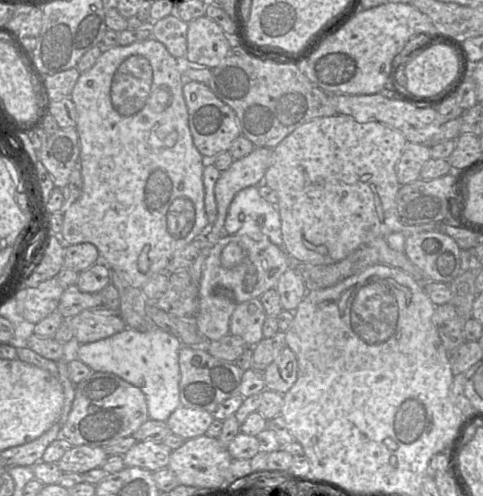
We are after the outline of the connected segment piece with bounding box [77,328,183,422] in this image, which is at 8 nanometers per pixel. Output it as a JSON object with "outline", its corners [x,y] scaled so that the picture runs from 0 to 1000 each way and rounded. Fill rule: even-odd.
{"outline":[[[331,661],[302,669],[257,663],[224,681],[164,698],[159,724],[193,750],[234,752],[288,782],[300,796],[313,847],[344,851],[375,819],[371,794],[371,683]]]}

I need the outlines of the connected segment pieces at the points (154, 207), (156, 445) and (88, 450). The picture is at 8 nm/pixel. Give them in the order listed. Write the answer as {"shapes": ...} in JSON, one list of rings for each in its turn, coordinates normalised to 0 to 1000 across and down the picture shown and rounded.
{"shapes":[[[[321,77],[277,85],[263,93],[236,93],[213,99],[197,129],[166,153],[149,181],[145,198],[159,224],[157,264],[164,276],[166,339],[172,379],[166,397],[155,403],[130,435],[124,480],[135,494],[188,490],[203,502],[207,522],[226,540],[248,544],[267,569],[294,581],[315,558],[342,548],[342,540],[360,510],[408,480],[418,480],[435,452],[422,417],[420,343],[424,321],[402,292],[391,256],[389,220],[379,190],[379,121],[358,115],[346,97]]],[[[290,889],[253,919],[259,942],[288,942],[323,952],[350,938],[356,907],[335,891]]],[[[153,899],[118,931],[130,954],[174,956],[197,944],[209,944],[224,917],[209,901]]]]}

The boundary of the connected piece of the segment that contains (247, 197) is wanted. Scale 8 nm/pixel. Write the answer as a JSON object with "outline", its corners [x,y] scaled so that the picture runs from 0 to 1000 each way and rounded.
{"outline":[[[516,375],[495,385],[482,399],[464,450],[464,472],[489,472],[493,468],[511,470],[522,476],[526,470],[532,474],[549,474],[565,492],[586,498],[586,482],[582,468],[580,431],[571,413],[561,411],[542,399],[536,391],[534,375]]]}

